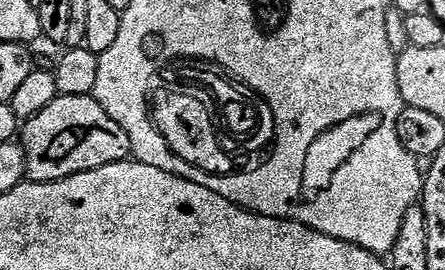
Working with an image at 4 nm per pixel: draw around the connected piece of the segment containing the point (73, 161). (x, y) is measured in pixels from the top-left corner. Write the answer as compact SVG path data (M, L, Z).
M58 94L57 100L47 105L43 113L39 113L24 124L19 142L25 148L25 173L28 182L31 183L54 183L84 171L99 169L108 163L126 162L131 155L131 141L127 133L123 133L123 129L119 129L119 125L115 125L115 121L107 117L103 105L99 105L92 95L71 97Z

